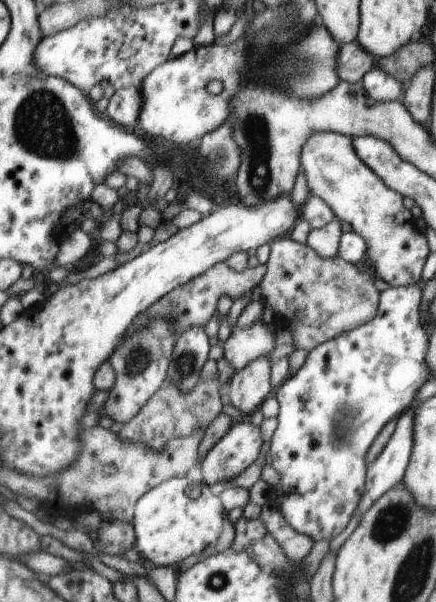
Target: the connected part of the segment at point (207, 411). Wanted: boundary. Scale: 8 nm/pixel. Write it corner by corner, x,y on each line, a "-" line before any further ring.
208,359
201,367
197,385
189,393
181,393
175,387
162,385
137,415
123,424
120,431
121,441
141,443
153,451
161,451
167,445
167,441
173,437
187,437
193,433
193,429
195,431
206,429
223,409
219,389
221,383
219,383
217,362

